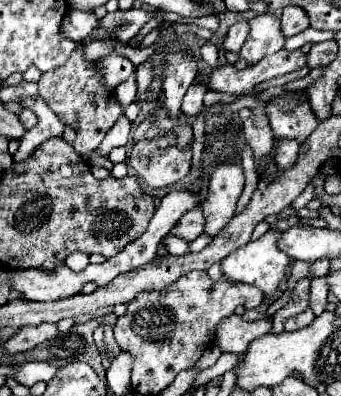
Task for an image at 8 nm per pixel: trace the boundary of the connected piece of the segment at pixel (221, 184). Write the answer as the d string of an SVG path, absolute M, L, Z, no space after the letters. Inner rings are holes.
M219 164L211 174L209 198L201 204L205 214L205 234L215 236L235 214L235 204L243 192L245 170L241 164Z

